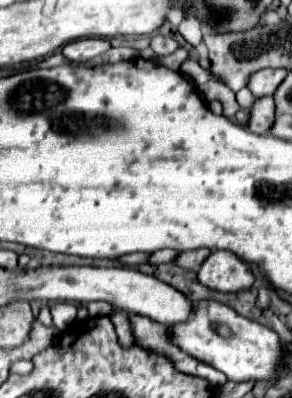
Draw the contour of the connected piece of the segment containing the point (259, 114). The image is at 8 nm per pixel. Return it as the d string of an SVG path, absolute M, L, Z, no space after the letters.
M260 97L248 109L248 131L256 133L256 135L264 135L264 133L268 133L272 123L274 123L274 99Z

